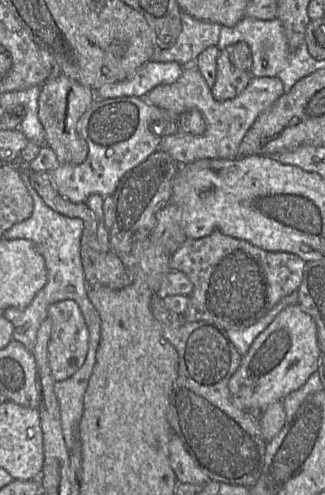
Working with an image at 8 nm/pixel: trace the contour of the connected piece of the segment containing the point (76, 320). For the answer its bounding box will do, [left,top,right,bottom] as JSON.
[48,300,89,381]

